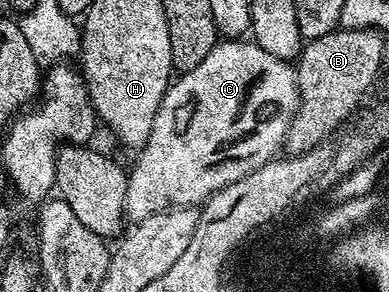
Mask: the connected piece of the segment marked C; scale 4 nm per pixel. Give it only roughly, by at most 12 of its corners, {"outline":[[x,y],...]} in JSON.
{"outline":[[219,41],[167,88],[125,219],[199,205],[281,151],[297,73]]}

